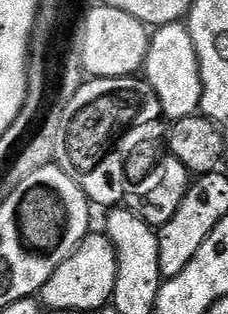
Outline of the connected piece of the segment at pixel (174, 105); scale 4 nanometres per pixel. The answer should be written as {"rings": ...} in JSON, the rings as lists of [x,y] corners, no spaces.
{"rings":[[[172,22],[166,26],[158,26],[152,31],[143,77],[151,84],[151,88],[155,88],[155,96],[159,96],[159,104],[162,105],[166,119],[191,118],[200,111],[201,73],[188,25]]]}

